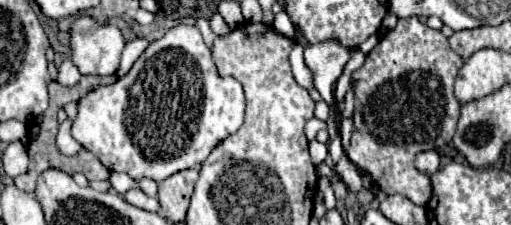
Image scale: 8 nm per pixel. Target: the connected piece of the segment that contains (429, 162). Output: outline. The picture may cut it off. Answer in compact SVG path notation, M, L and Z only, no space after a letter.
M430 150L430 152L420 152L416 156L416 168L428 176L432 176L434 172L438 172L438 166L440 166L440 156L436 150Z

